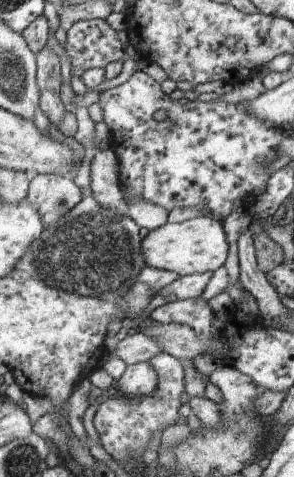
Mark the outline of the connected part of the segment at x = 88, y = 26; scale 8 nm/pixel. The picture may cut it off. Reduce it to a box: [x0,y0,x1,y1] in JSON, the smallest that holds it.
[64,19,127,79]

